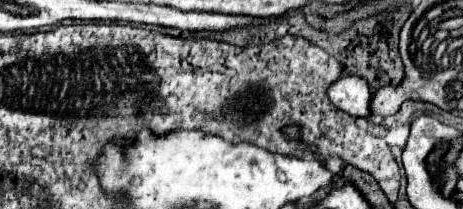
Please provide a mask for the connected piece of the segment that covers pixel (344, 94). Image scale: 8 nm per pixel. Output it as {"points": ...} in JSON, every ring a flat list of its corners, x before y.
{"points":[[349,74,341,76,341,80,335,80,327,88,327,96,335,108,351,114,353,118,367,118,371,114,369,112,371,92,361,76]]}

